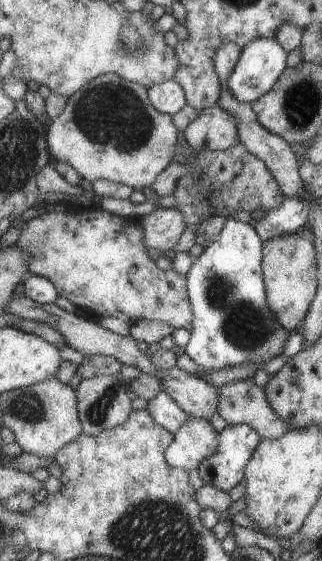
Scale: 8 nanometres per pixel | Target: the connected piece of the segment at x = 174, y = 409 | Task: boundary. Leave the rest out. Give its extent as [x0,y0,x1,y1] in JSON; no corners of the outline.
[146,390,189,434]

